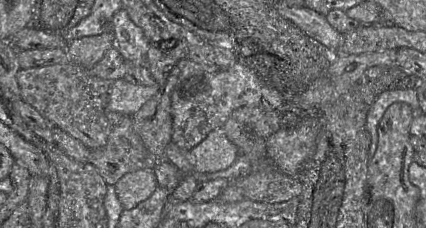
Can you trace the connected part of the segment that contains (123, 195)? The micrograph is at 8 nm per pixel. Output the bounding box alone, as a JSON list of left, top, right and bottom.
[113,169,158,210]

